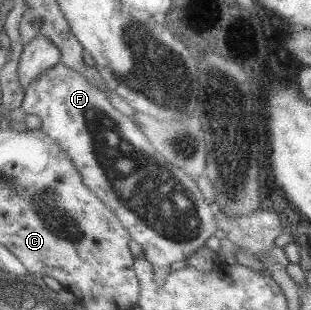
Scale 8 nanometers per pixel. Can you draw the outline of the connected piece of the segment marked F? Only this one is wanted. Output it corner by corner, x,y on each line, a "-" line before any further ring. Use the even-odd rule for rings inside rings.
61,62
45,72
39,80
35,80
25,93
22,105
24,111
43,118
43,130
61,142
61,146
80,167
85,184
108,204
132,233
134,240
142,246
145,255
156,266
160,283
167,283
175,263
191,259
197,251
206,247
205,243
211,237
216,236
219,229
216,208
214,203
207,201
199,183
188,171
179,169
177,165
165,167
169,161
153,147
153,142
137,123
137,119
119,111
105,90
97,87
87,75

